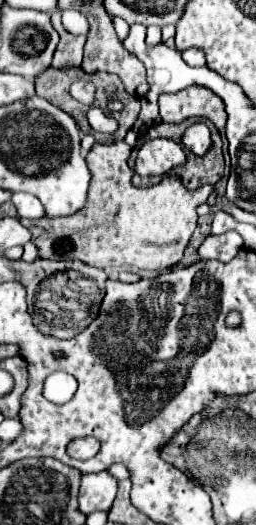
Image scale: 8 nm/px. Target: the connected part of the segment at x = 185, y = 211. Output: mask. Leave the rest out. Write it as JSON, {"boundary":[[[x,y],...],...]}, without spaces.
{"boundary":[[[125,141],[109,145],[95,143],[87,153],[91,169],[89,199],[83,211],[71,217],[43,217],[37,221],[21,219],[33,235],[41,259],[79,259],[91,267],[133,267],[139,271],[163,273],[177,265],[197,227],[197,207],[203,205],[211,187],[187,191],[179,179],[167,177],[159,185],[137,189],[131,185],[131,169],[127,159],[131,147]]]}

